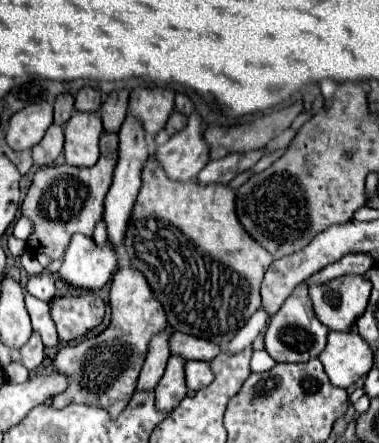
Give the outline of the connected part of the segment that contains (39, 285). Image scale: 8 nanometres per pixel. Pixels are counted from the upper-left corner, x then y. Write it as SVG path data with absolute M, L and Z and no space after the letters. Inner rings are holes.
M43 272L41 276L31 276L29 282L27 282L27 290L35 298L51 302L53 296L55 296L55 280L53 280L53 276L49 272Z

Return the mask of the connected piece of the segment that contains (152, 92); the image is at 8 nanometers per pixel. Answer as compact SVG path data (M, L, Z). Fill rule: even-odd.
M137 86L135 90L131 90L129 112L143 124L149 136L155 136L171 116L173 98L175 98L175 92L171 88Z

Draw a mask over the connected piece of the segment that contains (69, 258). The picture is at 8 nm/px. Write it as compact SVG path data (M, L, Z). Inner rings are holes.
M77 234L73 236L73 240L65 250L59 278L67 286L85 292L97 292L107 284L115 268L117 268L117 252L109 242L103 248L99 248L95 246L93 238Z

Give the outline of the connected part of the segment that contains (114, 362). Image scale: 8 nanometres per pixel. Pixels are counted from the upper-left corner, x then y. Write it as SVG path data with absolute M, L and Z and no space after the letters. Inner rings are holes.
M119 268L113 274L109 304L111 322L101 334L85 338L77 344L65 344L57 350L57 356L53 358L53 372L67 376L69 384L61 394L55 394L51 398L53 408L87 404L107 410L111 420L115 420L129 404L137 384L137 376L147 356L149 340L167 326L167 320L159 300L153 296L153 292L149 292L145 278L141 278L135 268ZM75 358L85 360L77 362Z

